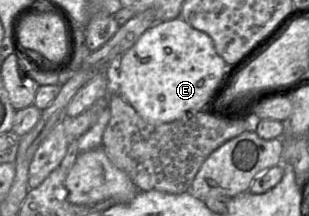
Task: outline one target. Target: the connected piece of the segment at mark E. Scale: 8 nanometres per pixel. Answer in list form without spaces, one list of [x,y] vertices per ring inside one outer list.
[[[177,17],[148,28],[137,42],[121,55],[116,62],[116,71],[110,74],[109,94],[119,93],[142,118],[151,123],[168,123],[204,111],[227,67],[227,63],[217,53],[211,37]]]

